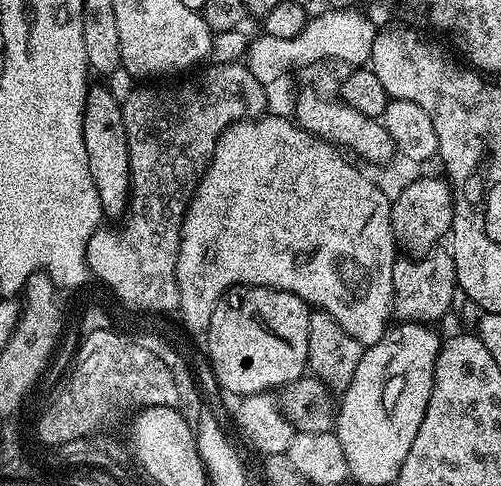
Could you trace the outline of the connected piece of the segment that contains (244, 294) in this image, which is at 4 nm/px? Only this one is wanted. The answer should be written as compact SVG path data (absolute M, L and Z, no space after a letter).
M250 286L230 288L217 302L205 333L216 382L235 398L242 398L279 390L299 379L308 371L311 314L309 305L292 292Z

